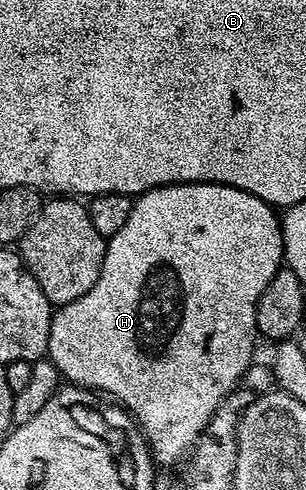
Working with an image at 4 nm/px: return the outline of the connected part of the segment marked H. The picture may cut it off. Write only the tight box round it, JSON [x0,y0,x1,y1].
[47,181,285,466]

